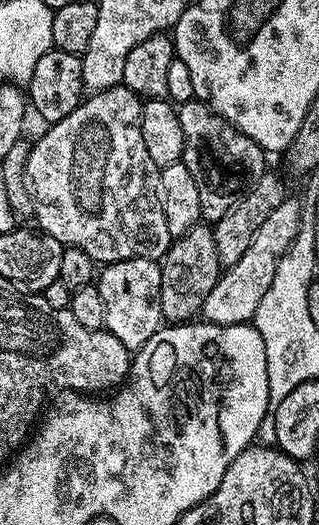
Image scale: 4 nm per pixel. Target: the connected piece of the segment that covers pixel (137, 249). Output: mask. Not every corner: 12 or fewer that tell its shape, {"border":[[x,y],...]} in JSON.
{"border":[[143,97],[33,141],[34,220],[102,266],[172,243]]}

